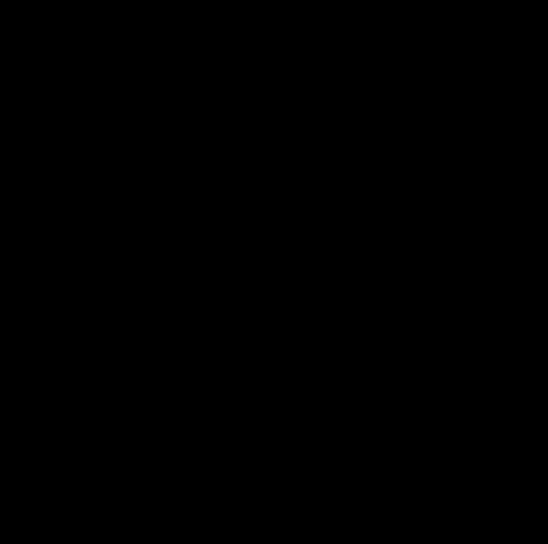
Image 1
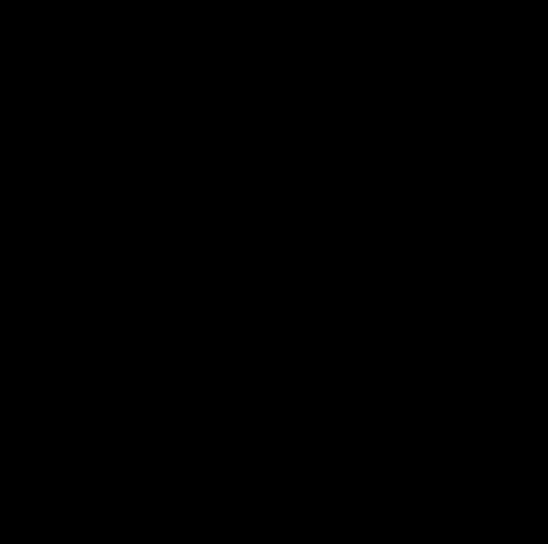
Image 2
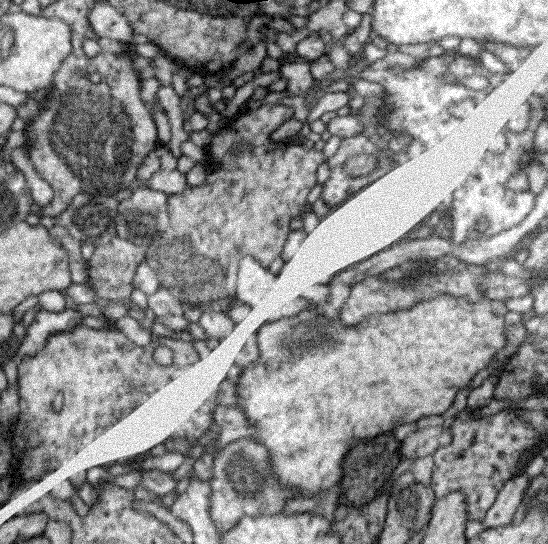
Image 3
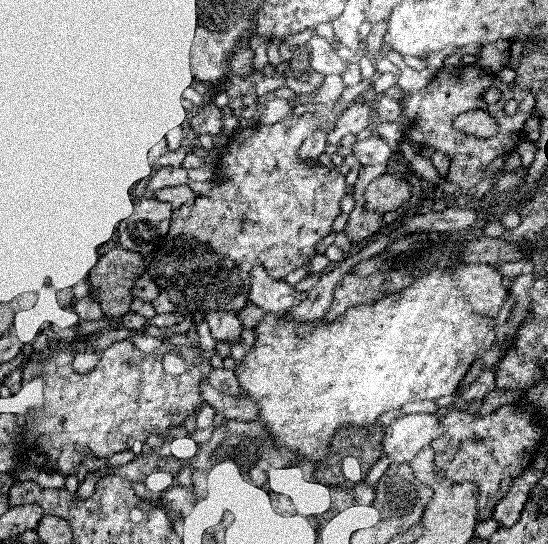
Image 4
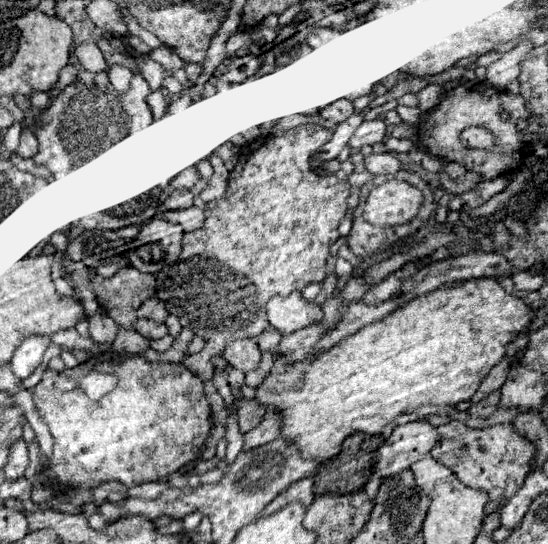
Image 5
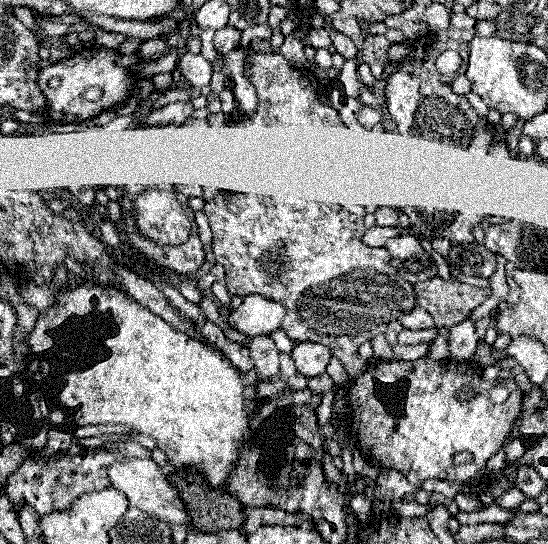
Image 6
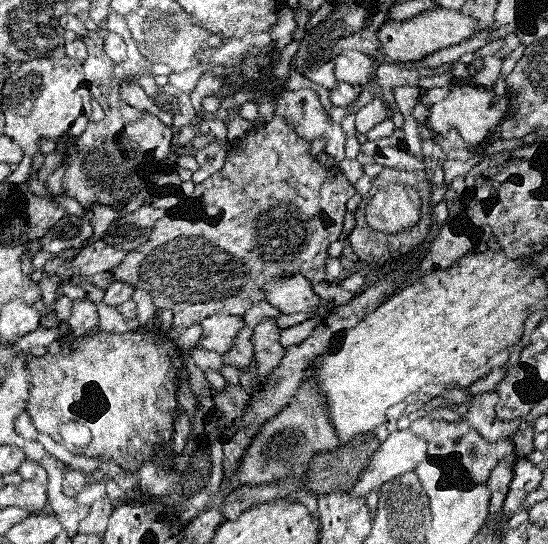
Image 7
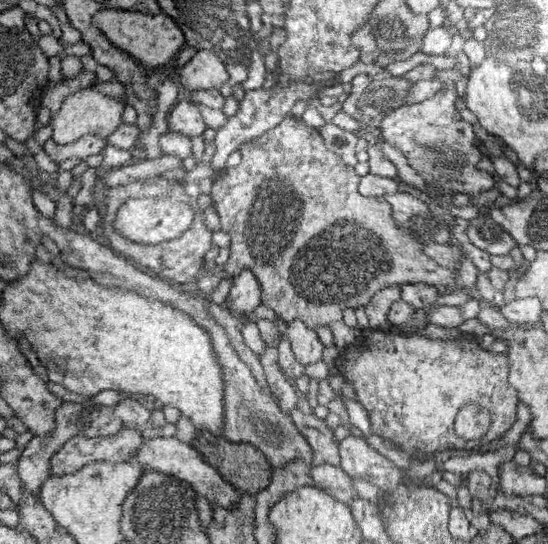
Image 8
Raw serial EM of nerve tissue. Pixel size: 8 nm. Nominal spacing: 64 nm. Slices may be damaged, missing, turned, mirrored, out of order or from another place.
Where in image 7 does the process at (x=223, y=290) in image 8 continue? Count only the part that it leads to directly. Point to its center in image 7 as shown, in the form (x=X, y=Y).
(x=328, y=291)

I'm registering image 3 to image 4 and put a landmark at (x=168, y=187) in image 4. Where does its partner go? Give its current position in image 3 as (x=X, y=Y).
(x=158, y=172)

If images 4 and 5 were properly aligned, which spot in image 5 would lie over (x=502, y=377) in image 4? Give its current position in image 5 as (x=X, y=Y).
(x=508, y=387)

